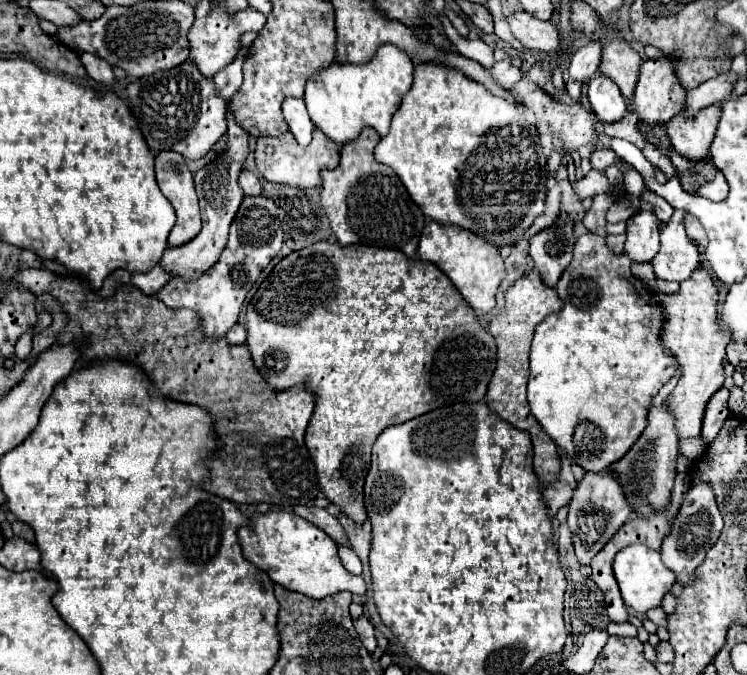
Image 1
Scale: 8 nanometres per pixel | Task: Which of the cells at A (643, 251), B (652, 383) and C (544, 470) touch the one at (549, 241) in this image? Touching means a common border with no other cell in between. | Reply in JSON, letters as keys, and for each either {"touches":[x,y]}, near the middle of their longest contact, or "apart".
{"A":"apart","B":{"touches":[570,261]},"C":{"touches":[541,280]}}

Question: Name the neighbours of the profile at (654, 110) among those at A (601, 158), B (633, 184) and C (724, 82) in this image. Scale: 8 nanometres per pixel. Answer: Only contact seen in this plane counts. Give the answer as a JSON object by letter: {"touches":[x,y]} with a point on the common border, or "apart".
{"A":"apart","B":"apart","C":{"touches":[683,102]}}

